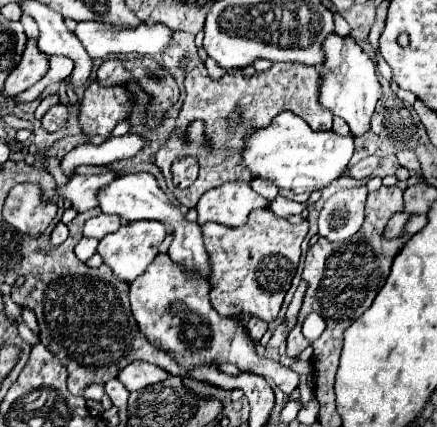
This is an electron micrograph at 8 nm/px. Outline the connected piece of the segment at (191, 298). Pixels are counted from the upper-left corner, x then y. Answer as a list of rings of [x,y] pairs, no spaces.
[[[157,254],[157,258],[147,266],[141,278],[129,284],[131,310],[137,320],[139,332],[155,346],[175,358],[181,368],[195,368],[201,364],[223,364],[231,362],[241,372],[261,374],[275,380],[287,396],[297,388],[299,374],[279,362],[261,358],[255,354],[253,340],[243,330],[243,320],[239,316],[219,316],[209,302],[209,284],[205,278],[189,276],[181,264],[173,262],[169,254]]]

